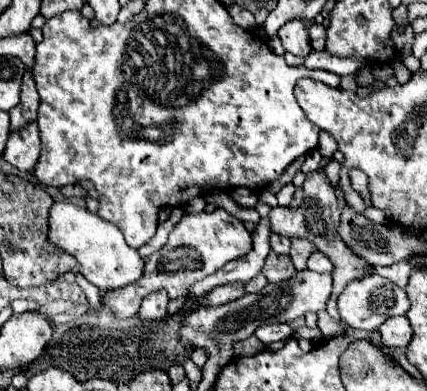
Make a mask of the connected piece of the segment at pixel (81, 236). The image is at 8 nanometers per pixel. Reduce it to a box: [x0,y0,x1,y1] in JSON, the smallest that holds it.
[48,202,144,292]

